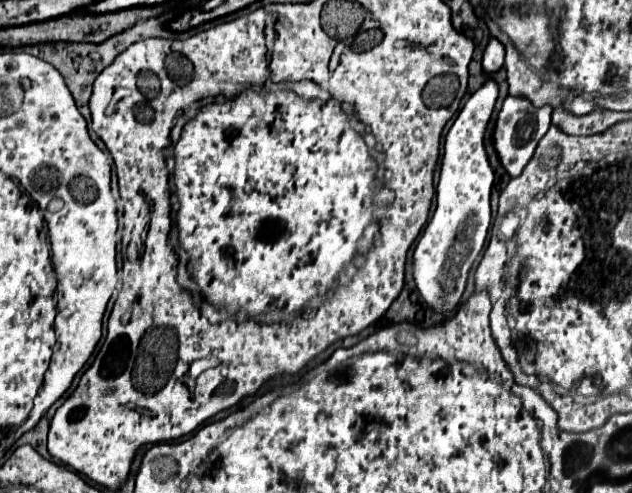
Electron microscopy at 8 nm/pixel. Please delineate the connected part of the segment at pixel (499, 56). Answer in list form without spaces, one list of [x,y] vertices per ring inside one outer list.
[[[490,39],[486,51],[484,51],[484,59],[482,59],[482,71],[486,75],[494,75],[496,71],[500,71],[504,65],[504,47],[500,41]]]

